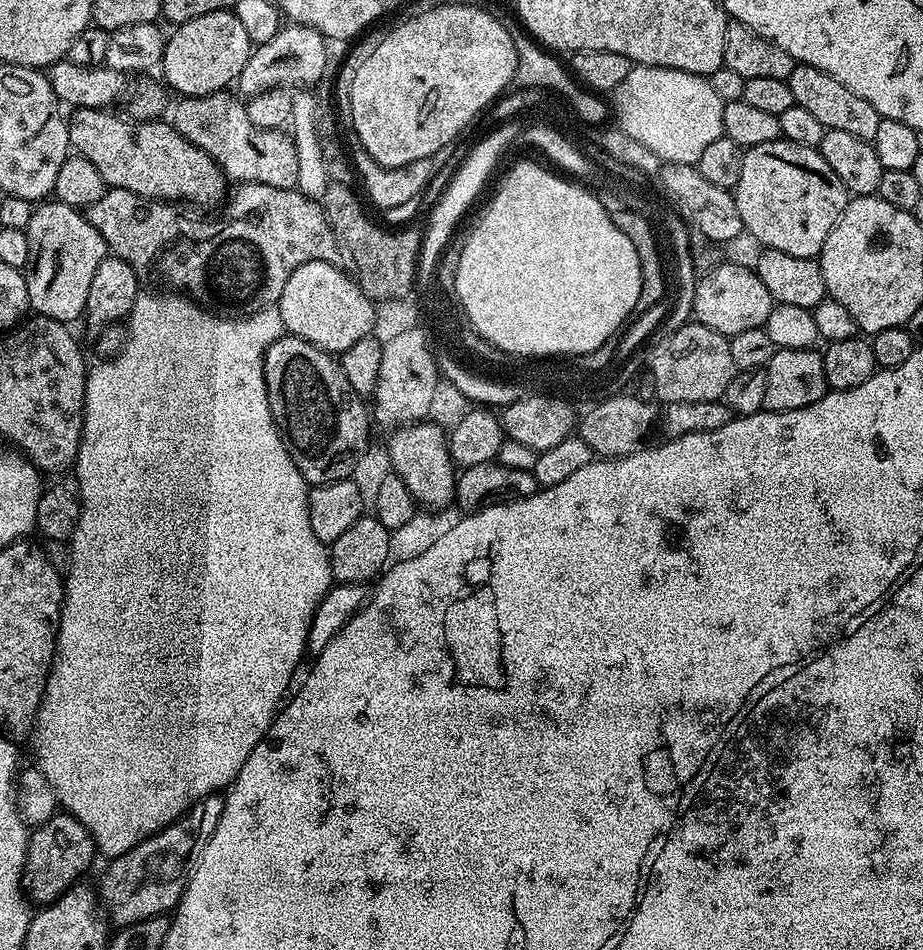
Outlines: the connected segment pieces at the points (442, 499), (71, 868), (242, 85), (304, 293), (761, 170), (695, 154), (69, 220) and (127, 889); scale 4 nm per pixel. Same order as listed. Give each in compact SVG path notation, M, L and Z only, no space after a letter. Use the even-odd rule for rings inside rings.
M433 422L406 424L395 429L388 440L388 456L392 459L391 471L406 482L417 505L428 510L447 508L456 498L457 469L448 452L445 429Z
M57 814L50 817L44 824L33 827L28 838L22 881L22 887L29 901L36 906L54 903L67 888L71 888L83 877L80 875L91 866L92 859L97 859L97 856L96 844L92 841L92 835L86 830L86 826L82 826L82 822L78 822L78 818L67 814Z
M289 23L281 27L270 42L255 45L248 56L246 66L242 66L238 81L239 95L247 98L271 88L295 89L297 86L312 86L324 76L328 68L329 41L316 28ZM295 84L300 84L296 85Z
M311 260L298 266L282 286L278 307L287 335L302 338L324 352L343 354L354 342L373 335L376 304L349 273L347 276L336 266L330 260Z
M783 138L774 142L762 142L762 146L754 146L745 151L742 175L738 177L734 195L738 214L744 223L744 232L752 235L760 246L786 250L786 254L813 258L819 257L830 230L834 230L850 199L846 186L842 186L842 178L838 178L838 174L830 170L826 158L822 158L819 150Z
M634 66L626 78L616 88L616 116L618 127L630 137L642 142L647 149L652 150L662 162L669 164L696 164L702 158L702 150L710 146L720 136L724 135L722 126L722 110L726 103L718 94L714 94L714 86L710 86L707 78L695 76L673 68L646 68Z
M44 202L33 207L30 226L26 231L30 258L23 273L31 311L35 315L71 325L72 320L85 315L90 281L94 278L94 270L98 270L98 262L109 255L108 244L102 234L90 226L87 215L81 209L59 202Z
M223 795L207 796L188 809L179 820L153 836L147 836L126 854L111 857L107 861L108 869L100 876L100 888L98 884L98 900L106 909L107 919L113 925L123 926L140 924L146 918L171 913L184 897L192 867L210 842L223 809Z

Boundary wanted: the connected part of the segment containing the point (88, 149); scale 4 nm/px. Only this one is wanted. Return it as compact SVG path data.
M73 108L67 117L71 151L97 168L108 188L130 190L148 200L183 202L188 206L216 204L225 199L224 171L201 148L182 138L171 123L163 124L160 118L139 122L132 118L119 120L112 114L103 108Z

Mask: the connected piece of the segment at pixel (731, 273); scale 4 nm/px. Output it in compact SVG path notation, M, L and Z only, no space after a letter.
M721 262L712 272L699 277L692 307L699 323L730 338L734 334L742 334L742 330L763 328L766 318L770 318L773 303L770 290L762 286L762 278L758 278L755 270Z

